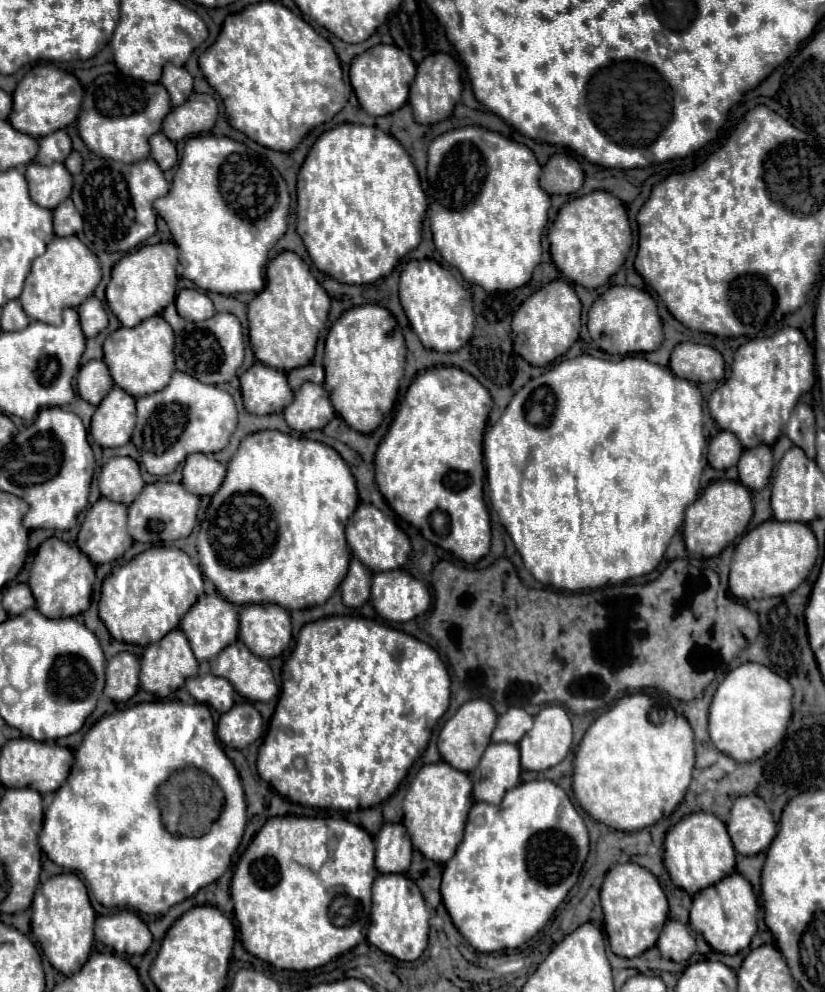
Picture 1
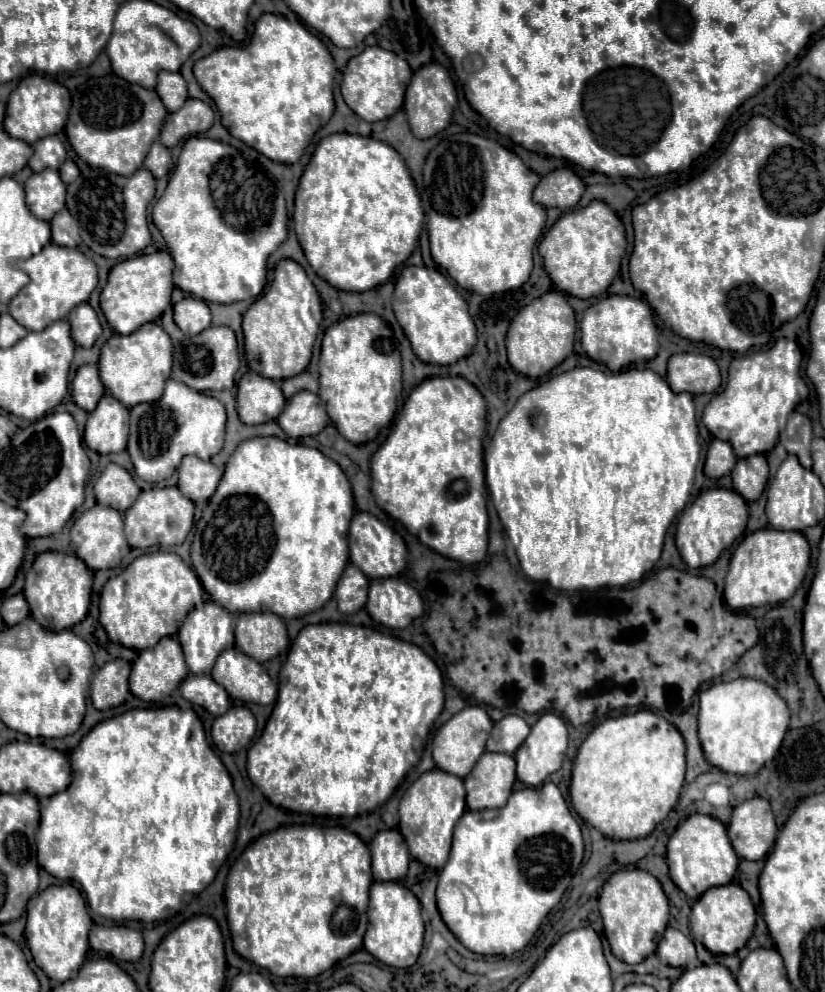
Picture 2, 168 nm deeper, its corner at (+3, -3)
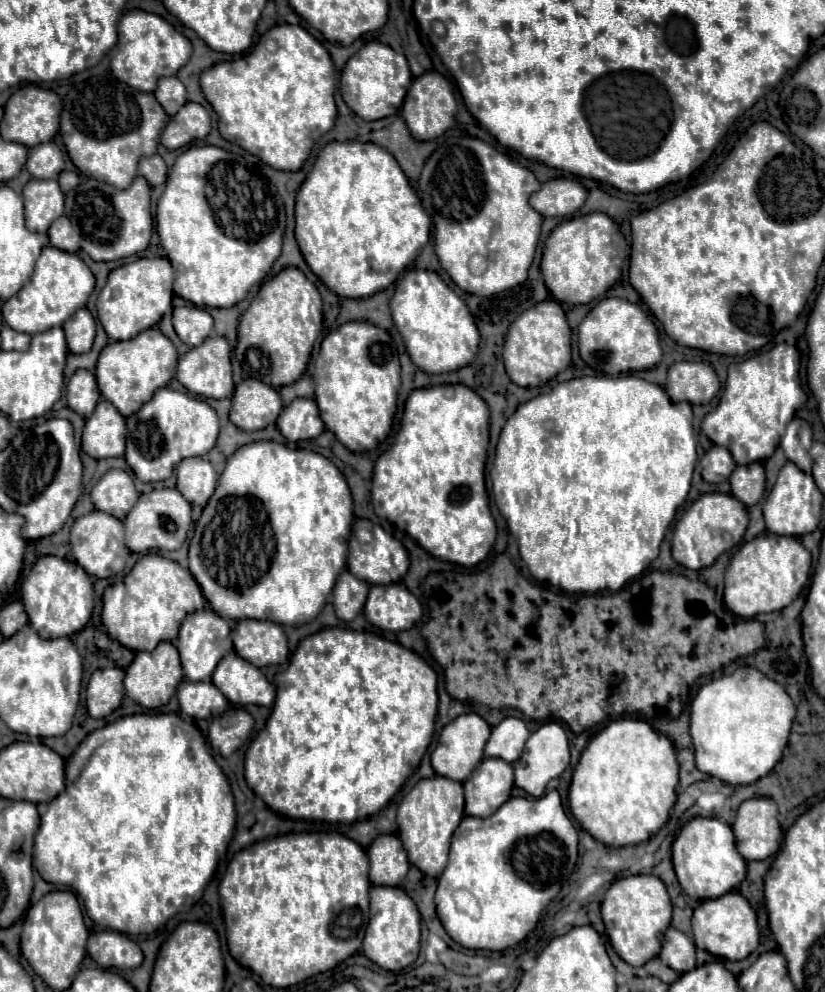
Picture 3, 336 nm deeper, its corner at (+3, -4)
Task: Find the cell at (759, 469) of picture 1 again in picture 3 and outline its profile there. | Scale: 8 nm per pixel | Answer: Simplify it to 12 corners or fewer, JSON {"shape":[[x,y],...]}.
{"shape":[[736,466],[734,498],[746,506],[764,494],[764,466]]}

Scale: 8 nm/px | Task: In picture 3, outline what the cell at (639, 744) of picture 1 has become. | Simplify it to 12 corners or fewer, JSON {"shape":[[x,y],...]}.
{"shape":[[644,720],[584,748],[570,810],[606,846],[646,842],[676,802],[672,740]]}

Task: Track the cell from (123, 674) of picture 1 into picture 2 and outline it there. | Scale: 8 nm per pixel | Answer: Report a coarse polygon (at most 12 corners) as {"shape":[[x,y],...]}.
{"shape":[[116,659],[90,683],[94,709],[124,703],[130,663]]}

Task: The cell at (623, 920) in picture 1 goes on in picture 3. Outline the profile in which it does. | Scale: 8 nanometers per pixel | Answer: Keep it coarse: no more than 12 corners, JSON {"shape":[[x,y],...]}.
{"shape":[[652,874],[616,880],[602,920],[630,966],[658,956],[672,902]]}

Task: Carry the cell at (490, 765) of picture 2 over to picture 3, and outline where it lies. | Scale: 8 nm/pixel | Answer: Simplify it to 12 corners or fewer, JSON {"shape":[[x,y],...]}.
{"shape":[[484,758],[464,782],[466,814],[488,818],[510,798],[514,770]]}

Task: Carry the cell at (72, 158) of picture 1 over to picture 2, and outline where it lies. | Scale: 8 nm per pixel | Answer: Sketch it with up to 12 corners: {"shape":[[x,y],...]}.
{"shape":[[68,161],[60,167],[66,185],[78,177],[76,163]]}

